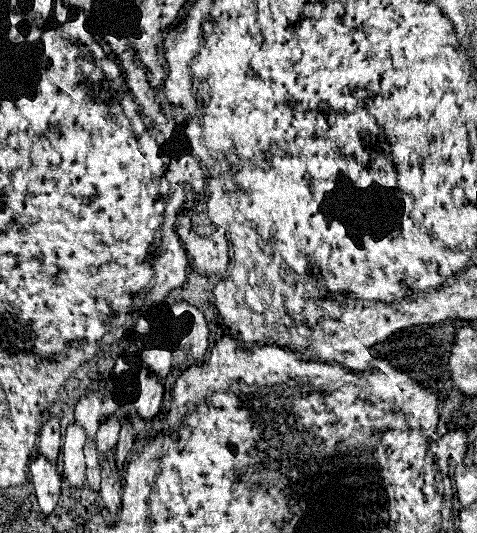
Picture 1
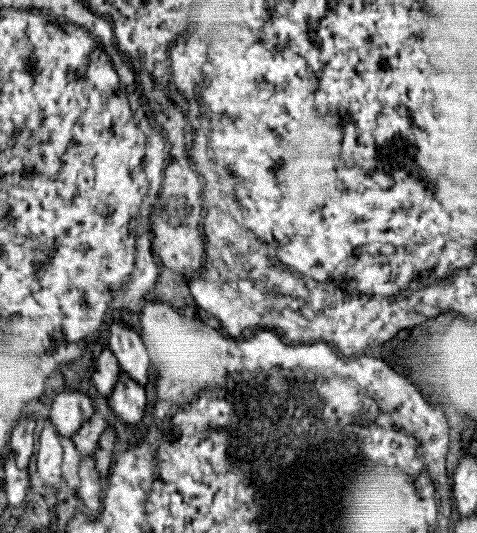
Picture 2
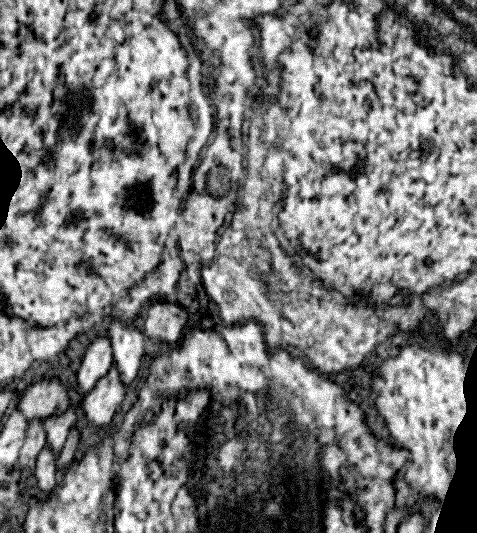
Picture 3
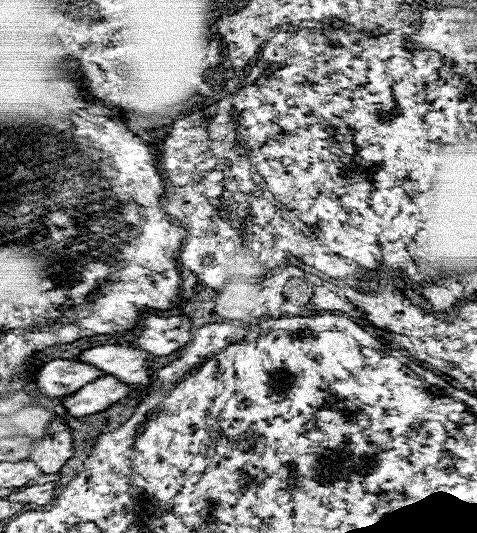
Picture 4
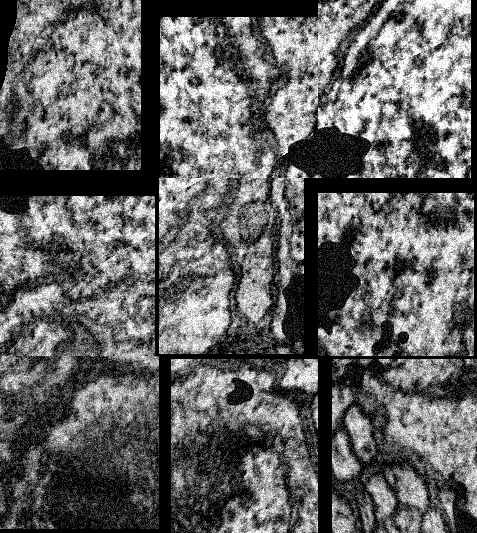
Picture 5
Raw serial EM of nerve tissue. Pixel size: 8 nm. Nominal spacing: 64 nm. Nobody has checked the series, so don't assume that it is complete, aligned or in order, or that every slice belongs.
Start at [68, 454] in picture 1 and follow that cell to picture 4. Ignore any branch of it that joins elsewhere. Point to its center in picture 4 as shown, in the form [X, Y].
[4, 474]

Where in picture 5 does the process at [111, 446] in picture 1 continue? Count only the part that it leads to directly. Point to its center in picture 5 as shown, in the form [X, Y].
[384, 499]

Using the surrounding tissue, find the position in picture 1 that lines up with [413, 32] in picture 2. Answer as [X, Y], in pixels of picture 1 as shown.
[406, 21]

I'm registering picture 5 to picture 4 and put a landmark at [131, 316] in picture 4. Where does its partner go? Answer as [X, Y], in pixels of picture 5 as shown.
[283, 392]

